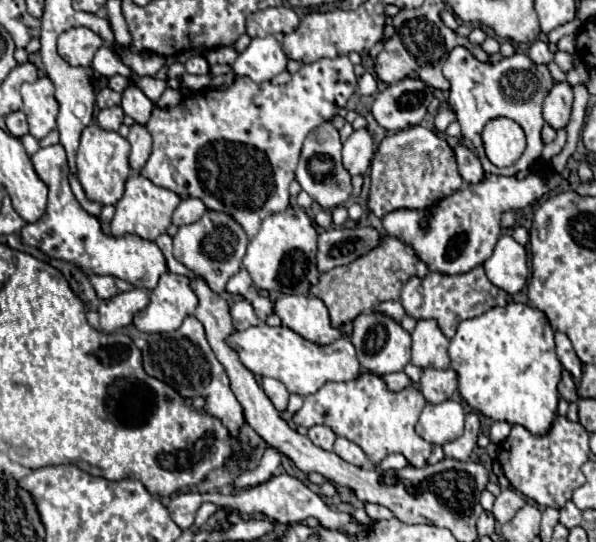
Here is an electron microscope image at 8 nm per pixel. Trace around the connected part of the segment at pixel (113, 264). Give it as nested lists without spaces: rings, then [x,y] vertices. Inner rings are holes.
[[[62,144],[40,148],[32,156],[32,164],[34,164],[36,174],[48,184],[48,190],[50,190],[48,192],[48,208],[46,208],[46,214],[38,222],[26,224],[20,230],[22,242],[40,248],[50,258],[74,262],[74,266],[78,266],[86,272],[110,274],[110,276],[130,282],[136,288],[144,288],[144,290],[152,292],[154,286],[158,286],[160,276],[164,272],[168,272],[168,266],[166,266],[166,260],[164,260],[164,254],[160,252],[160,248],[154,242],[142,240],[132,234],[126,234],[118,240],[102,234],[98,220],[84,212],[84,208],[78,204],[78,200],[74,198],[74,194],[70,190],[68,162],[66,162],[66,152],[64,152]]]

